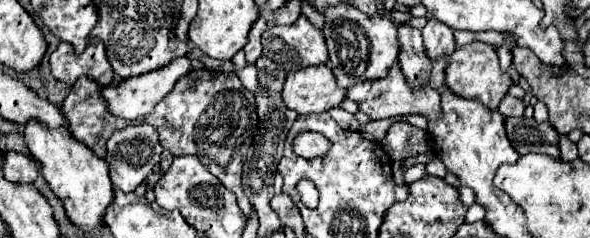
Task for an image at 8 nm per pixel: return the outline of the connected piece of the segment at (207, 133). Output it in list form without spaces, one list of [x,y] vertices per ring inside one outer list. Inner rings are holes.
[[[207,68],[189,72],[187,76],[177,80],[169,96],[165,96],[155,106],[155,110],[141,122],[151,124],[157,130],[161,146],[173,156],[197,156],[199,162],[209,168],[219,178],[219,182],[237,196],[237,204],[243,214],[251,216],[253,206],[243,194],[241,172],[247,152],[253,144],[253,134],[257,132],[259,116],[255,96],[249,90],[241,88],[235,72],[217,74],[217,80],[215,72]],[[231,78],[235,80],[235,84],[229,84]]]

